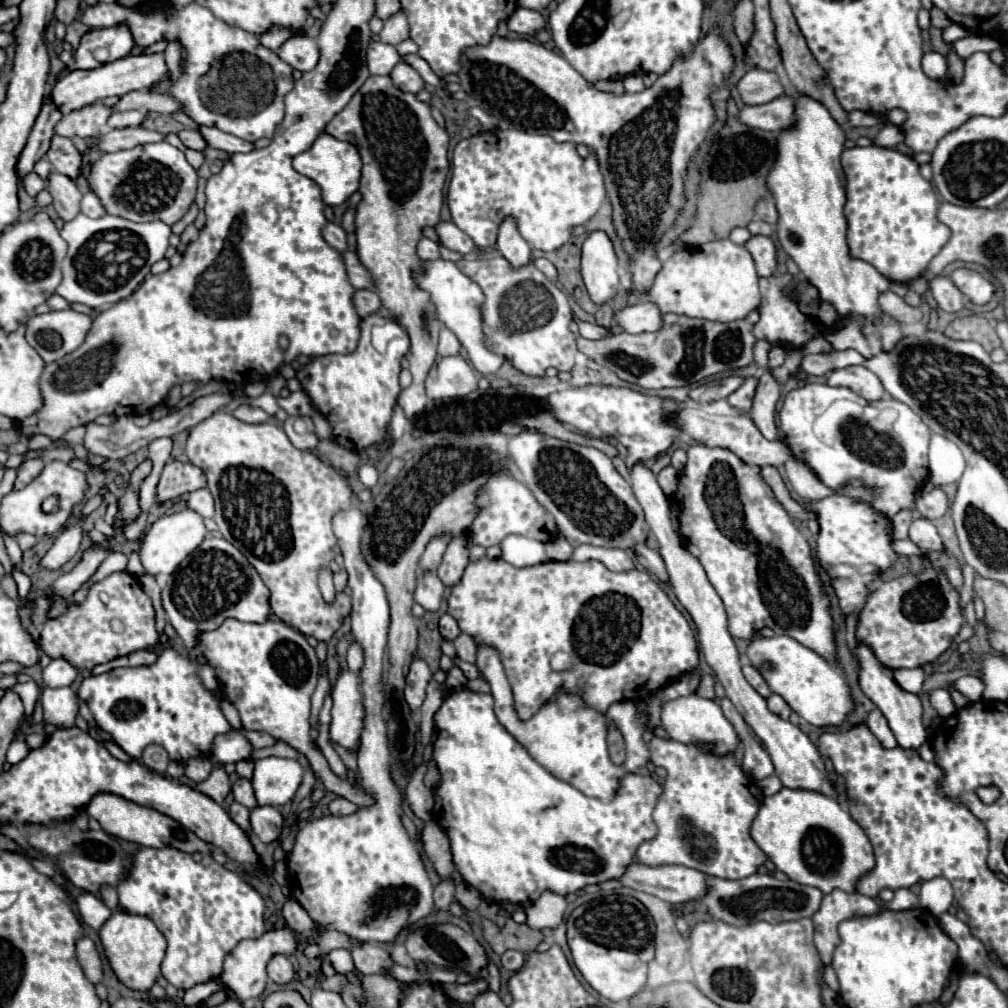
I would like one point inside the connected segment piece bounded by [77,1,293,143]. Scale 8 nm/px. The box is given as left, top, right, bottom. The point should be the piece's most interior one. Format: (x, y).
(230, 81)

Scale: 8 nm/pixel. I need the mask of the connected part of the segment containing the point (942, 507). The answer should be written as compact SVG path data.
M933 489L931 493L919 495L917 501L915 501L915 509L917 509L917 505L919 505L919 513L923 517L927 517L927 519L939 519L949 509L949 497L941 489Z

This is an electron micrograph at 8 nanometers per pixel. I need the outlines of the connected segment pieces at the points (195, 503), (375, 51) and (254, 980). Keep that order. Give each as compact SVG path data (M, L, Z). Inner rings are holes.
M199 489L199 491L189 493L187 505L189 505L189 509L197 511L203 517L213 517L213 497L211 497L209 489Z
M373 41L367 49L367 67L371 75L389 75L391 69L401 61L401 55L393 45Z
M289 925L273 927L273 929L269 929L267 933L263 933L259 939L241 941L241 943L227 955L221 977L217 977L215 981L203 983L203 985L195 985L193 989L187 989L187 991L185 991L185 997L183 997L183 1003L185 1003L187 1007L195 1007L195 1005L203 1003L211 993L219 991L221 985L227 985L239 999L259 997L259 995L265 991L265 985L267 985L267 963L271 961L271 957L273 957L273 955L291 957L291 955L295 955L299 943L303 943L303 937L301 937L295 929L291 929Z

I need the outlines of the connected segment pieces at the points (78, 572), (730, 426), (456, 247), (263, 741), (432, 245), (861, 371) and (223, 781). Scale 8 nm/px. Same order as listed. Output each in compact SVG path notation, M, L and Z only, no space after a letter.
M93 547L93 549L89 549L89 551L83 555L83 561L81 561L73 571L61 575L61 577L55 581L55 585L51 587L51 591L55 591L55 593L61 595L61 597L71 597L71 595L97 571L99 563L101 563L107 555L109 555L109 551L103 549L103 547Z
M691 405L691 407L685 407L677 413L677 425L685 433L689 433L693 439L697 439L699 443L709 445L709 447L725 447L749 465L757 465L757 467L783 465L791 457L791 453L783 441L767 441L759 433L759 429L753 425L753 421L745 415L741 415L741 417L719 417L719 415L705 413L703 409Z
M443 221L443 223L439 223L437 227L437 233L439 233L439 239L441 239L441 245L443 247L447 247L447 249L451 249L451 251L457 251L457 253L461 253L461 255L467 255L467 253L471 253L473 249L475 249L475 243L473 243L473 239L467 235L467 233L463 233L455 223L451 223L451 221Z
M247 731L245 737L251 741L251 745L253 745L255 749L259 749L259 747L271 747L271 745L277 743L277 741L275 741L273 737L269 737L267 733L257 733L257 731Z
M423 237L417 245L417 253L423 261L435 261L435 259L441 259L441 253L439 253L439 245L427 237Z
M863 365L837 369L827 377L827 383L831 387L847 387L857 395L861 395L865 401L879 401L885 397L885 389L879 377Z
M215 763L211 775L197 785L197 791L205 793L213 801L221 803L229 795L229 791L231 791L231 781L229 781L229 775L227 775L225 767L221 763Z

